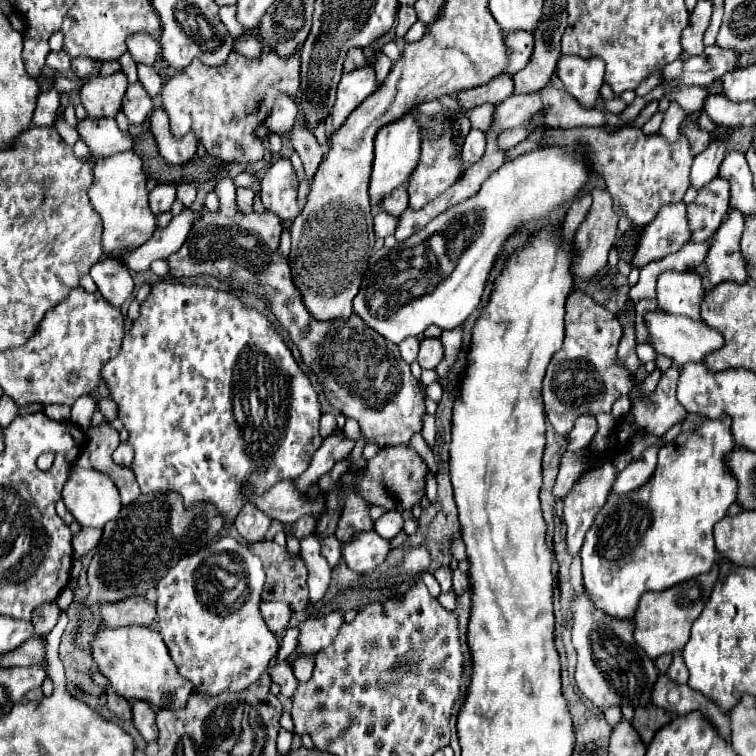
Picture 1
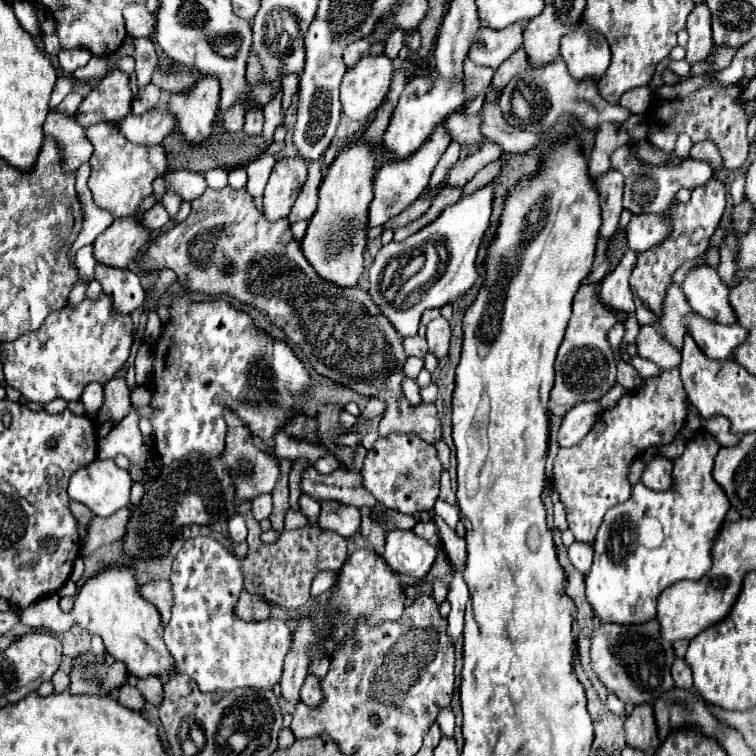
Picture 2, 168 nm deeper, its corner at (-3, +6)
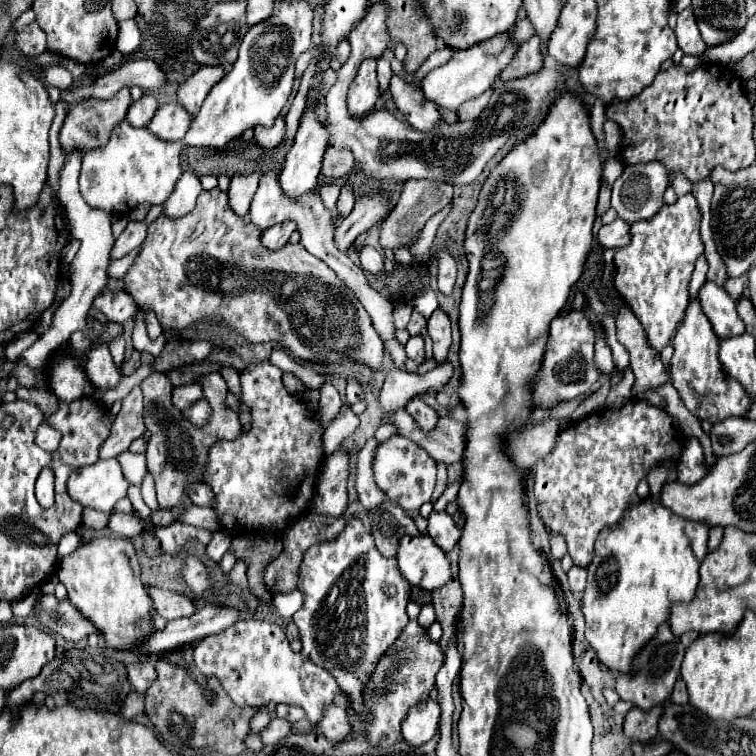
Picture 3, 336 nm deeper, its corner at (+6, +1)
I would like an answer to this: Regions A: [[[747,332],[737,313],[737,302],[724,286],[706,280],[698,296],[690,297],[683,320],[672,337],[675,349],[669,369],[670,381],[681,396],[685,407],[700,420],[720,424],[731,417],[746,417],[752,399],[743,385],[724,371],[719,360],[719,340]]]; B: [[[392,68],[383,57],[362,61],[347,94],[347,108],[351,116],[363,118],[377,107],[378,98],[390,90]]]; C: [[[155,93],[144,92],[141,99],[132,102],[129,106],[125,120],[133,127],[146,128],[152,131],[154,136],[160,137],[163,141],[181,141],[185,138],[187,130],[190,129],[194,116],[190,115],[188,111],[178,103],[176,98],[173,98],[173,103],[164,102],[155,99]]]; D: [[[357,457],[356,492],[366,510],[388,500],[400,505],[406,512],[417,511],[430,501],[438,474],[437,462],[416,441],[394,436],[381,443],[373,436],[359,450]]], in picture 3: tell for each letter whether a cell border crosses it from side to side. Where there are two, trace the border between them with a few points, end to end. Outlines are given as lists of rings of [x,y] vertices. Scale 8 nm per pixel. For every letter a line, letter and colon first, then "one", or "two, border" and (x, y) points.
A: two, border (698, 296), (700, 307), (719, 339)
B: two, border (376, 59), (375, 71), (380, 95)
C: two, border (160, 103), (152, 116), (146, 128)
D: two, border (380, 442), (375, 447), (371, 471), (375, 483), (386, 499)

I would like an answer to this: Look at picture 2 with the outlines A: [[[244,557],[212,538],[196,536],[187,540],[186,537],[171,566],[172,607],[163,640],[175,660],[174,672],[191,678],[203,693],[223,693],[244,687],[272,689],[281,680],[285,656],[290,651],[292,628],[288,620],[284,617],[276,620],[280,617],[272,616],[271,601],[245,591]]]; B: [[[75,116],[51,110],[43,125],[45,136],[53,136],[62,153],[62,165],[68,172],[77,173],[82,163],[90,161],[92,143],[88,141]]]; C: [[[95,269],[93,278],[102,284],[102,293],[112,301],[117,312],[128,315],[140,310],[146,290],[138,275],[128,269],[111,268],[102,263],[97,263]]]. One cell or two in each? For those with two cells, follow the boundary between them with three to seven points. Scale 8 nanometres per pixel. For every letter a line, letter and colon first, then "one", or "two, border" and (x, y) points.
A: two, border (244, 590), (239, 595), (234, 606), (234, 612), (240, 618), (262, 620), (272, 616)
B: one
C: one

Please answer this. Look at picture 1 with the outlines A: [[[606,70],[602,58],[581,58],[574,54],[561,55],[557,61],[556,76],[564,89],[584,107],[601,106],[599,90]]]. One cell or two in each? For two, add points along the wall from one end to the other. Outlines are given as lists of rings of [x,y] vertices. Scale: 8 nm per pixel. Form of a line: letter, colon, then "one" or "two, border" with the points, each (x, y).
A: one

